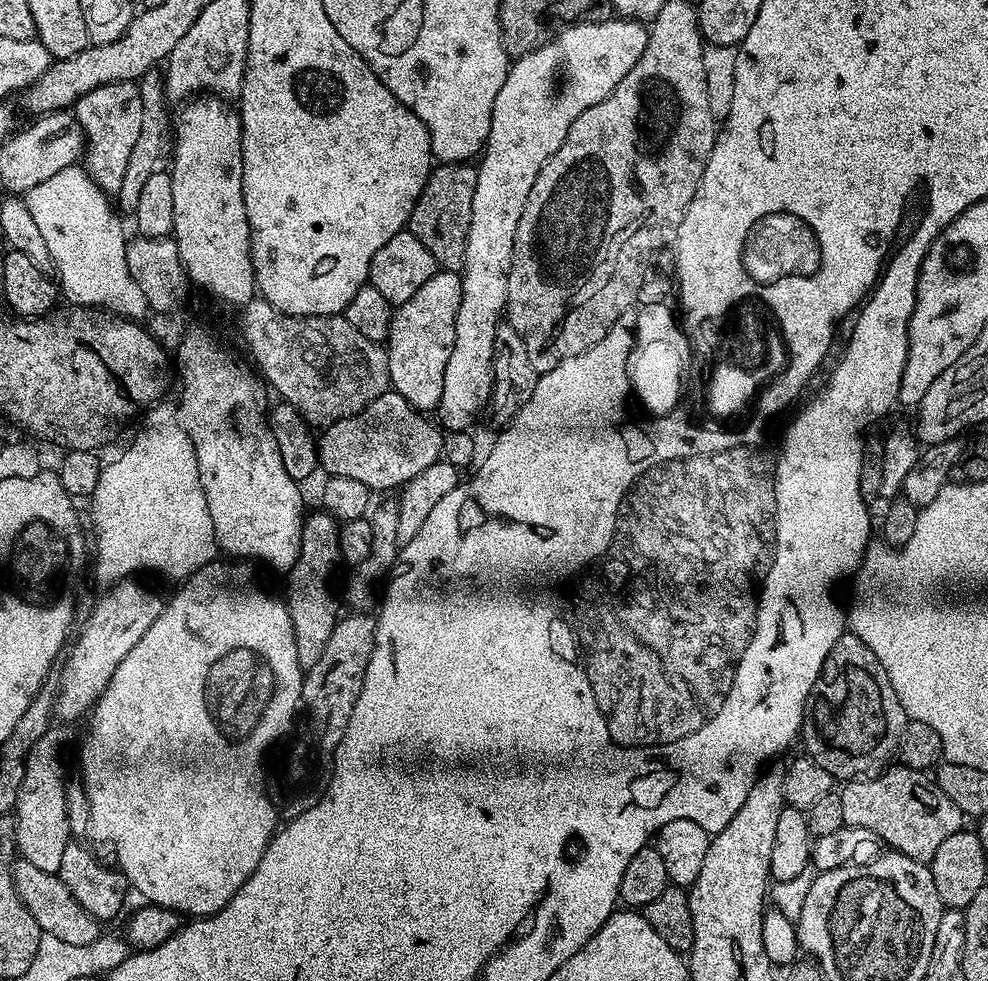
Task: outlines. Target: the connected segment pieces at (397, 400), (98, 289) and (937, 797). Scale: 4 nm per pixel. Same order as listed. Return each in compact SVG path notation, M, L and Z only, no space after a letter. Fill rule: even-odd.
M384 391L380 397L369 399L364 416L341 419L332 428L337 427L332 432L332 460L337 473L357 479L371 490L399 489L441 459L444 450L445 433L435 423L432 425L425 413L412 408L402 394Z
M80 166L58 170L54 178L46 178L46 182L26 193L28 208L49 244L60 240L60 252L68 252L67 259L76 260L72 268L80 272L80 306L98 304L106 309L109 304L128 304L128 308L136 308L136 300L140 300L145 289L136 292L136 288L132 288L135 278L128 280L131 274L124 276L126 235L108 200L109 197ZM92 256L96 256L96 260L92 260Z
M895 767L874 776L847 781L839 789L842 818L849 828L870 830L889 849L921 862L930 862L934 854L938 854L938 846L942 846L950 834L965 827L966 817L927 771Z

